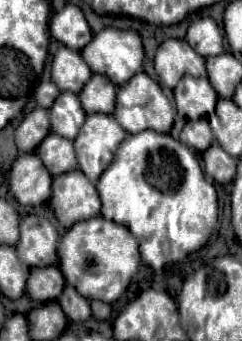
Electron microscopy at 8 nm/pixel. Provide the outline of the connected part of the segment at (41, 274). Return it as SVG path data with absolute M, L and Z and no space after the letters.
M55 265L31 269L31 277L27 281L27 295L35 301L55 301L63 291L65 281L61 271Z

